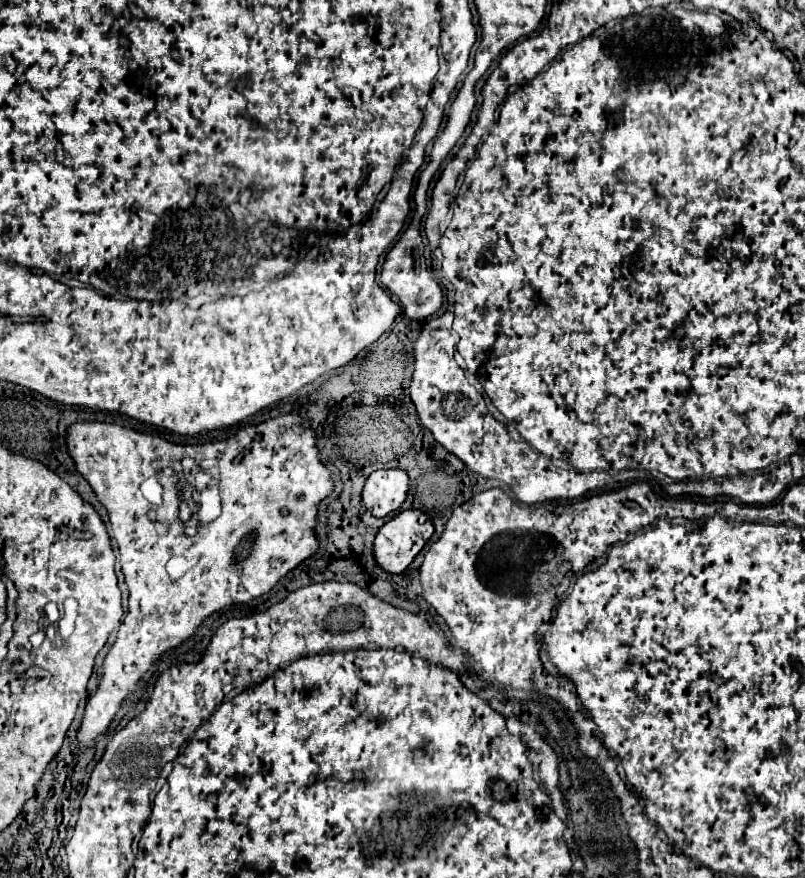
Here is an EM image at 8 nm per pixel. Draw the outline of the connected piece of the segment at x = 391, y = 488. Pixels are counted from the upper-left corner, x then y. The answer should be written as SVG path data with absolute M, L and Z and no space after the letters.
M402 469L374 471L364 485L362 503L374 517L386 517L396 511L408 497L410 483Z

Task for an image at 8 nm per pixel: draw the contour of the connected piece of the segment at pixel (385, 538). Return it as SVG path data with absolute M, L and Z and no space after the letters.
M418 509L402 511L390 519L374 539L374 555L378 565L388 573L402 573L432 535L434 523L426 513Z

